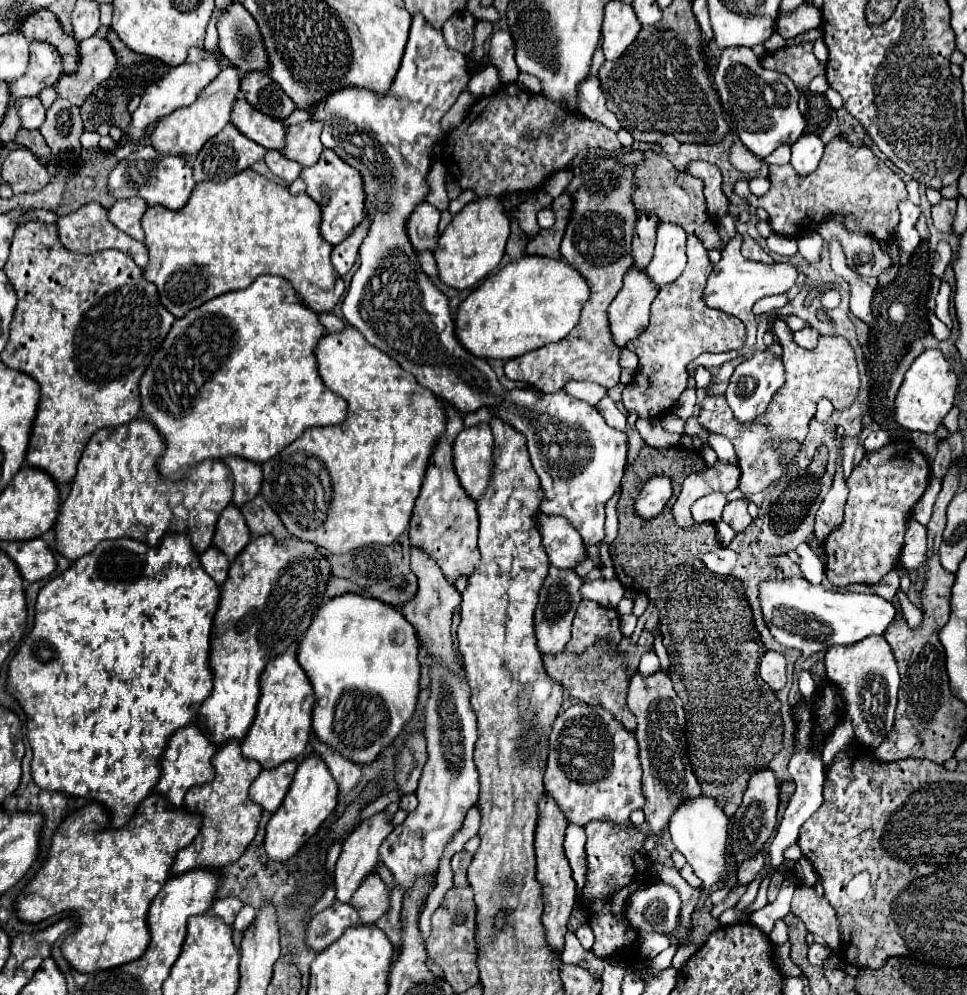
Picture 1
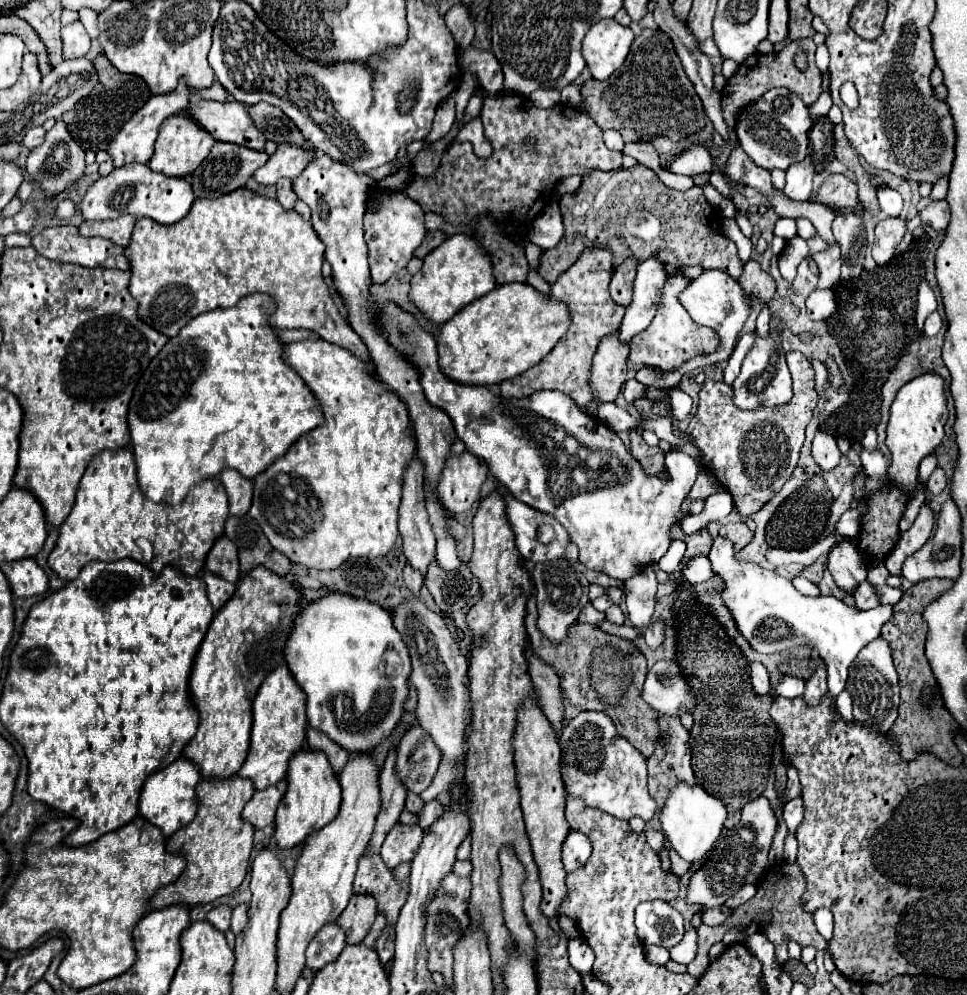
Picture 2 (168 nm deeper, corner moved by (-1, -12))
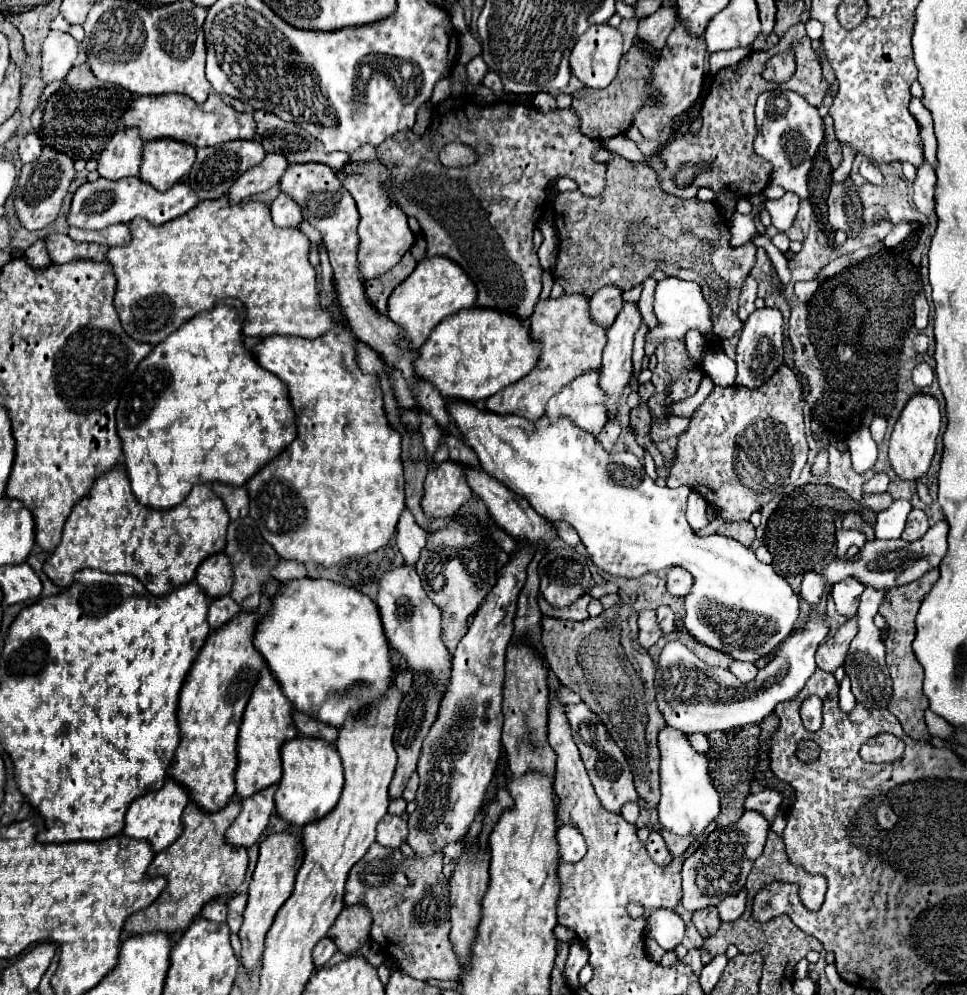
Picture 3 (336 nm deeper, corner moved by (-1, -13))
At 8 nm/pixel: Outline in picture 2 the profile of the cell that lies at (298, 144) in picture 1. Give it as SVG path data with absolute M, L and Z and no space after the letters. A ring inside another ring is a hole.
M283 143L277 147L277 151L269 157L269 161L259 167L259 171L255 171L255 181L261 185L275 185L281 177L287 179L295 179L305 167L307 163L313 159L315 155L311 151L303 151L295 145Z

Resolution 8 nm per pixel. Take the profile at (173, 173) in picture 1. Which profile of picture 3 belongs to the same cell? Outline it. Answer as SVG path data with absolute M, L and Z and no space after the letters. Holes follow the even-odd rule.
M139 176L127 178L127 180L99 178L97 182L85 182L75 192L71 202L71 212L69 212L69 226L77 226L85 230L103 230L119 222L127 224L137 216L149 220L151 224L165 224L189 212L197 202L199 198L195 196L195 192L191 192L187 184L175 184L167 192L159 192Z

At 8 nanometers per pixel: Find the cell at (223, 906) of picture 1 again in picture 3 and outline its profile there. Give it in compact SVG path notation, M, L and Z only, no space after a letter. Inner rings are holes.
M211 900L205 904L201 916L211 922L225 922L227 920L227 904L219 902L219 900Z

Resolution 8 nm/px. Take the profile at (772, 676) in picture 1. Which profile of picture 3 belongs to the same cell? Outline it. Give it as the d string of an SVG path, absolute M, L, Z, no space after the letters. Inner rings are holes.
M733 662L729 668L743 684L749 684L757 676L757 666L753 662Z

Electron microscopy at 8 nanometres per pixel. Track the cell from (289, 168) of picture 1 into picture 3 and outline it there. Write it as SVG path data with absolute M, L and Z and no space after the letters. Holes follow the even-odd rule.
M281 192L273 202L271 202L271 216L277 226L293 226L297 228L299 222L303 220L299 204L285 192Z

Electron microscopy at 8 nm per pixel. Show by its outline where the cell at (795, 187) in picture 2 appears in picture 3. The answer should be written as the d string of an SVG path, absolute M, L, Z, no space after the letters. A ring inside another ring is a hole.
M785 192L779 200L767 200L765 210L771 214L773 226L785 232L799 210L799 196L795 192Z

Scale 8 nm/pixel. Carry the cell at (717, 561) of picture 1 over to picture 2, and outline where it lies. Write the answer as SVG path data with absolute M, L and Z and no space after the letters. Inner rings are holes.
M697 555L693 559L689 559L687 565L683 565L683 577L687 583L691 585L697 585L697 583L703 583L707 579L711 579L715 573L711 569L711 563L707 561L705 555Z

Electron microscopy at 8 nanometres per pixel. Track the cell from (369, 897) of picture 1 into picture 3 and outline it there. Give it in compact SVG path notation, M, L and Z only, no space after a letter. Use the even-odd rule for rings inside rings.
M355 904L355 906L345 906L343 912L339 914L339 920L335 920L335 924L331 926L329 938L337 944L337 948L343 954L355 954L365 940L369 938L369 930L371 930L371 912L367 906L363 904Z

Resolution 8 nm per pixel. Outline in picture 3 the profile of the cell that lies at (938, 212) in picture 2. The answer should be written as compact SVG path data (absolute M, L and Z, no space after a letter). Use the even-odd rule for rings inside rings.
M923 164L923 168L917 168L917 178L913 182L915 206L927 218L935 214L935 184L937 184L937 176L929 164Z

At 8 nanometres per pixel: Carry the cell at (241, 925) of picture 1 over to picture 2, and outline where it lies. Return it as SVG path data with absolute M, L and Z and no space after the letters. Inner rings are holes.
M241 903L233 909L233 919L231 919L231 931L235 935L239 935L243 931L243 927L247 925L247 911L249 911L249 905L247 903Z

